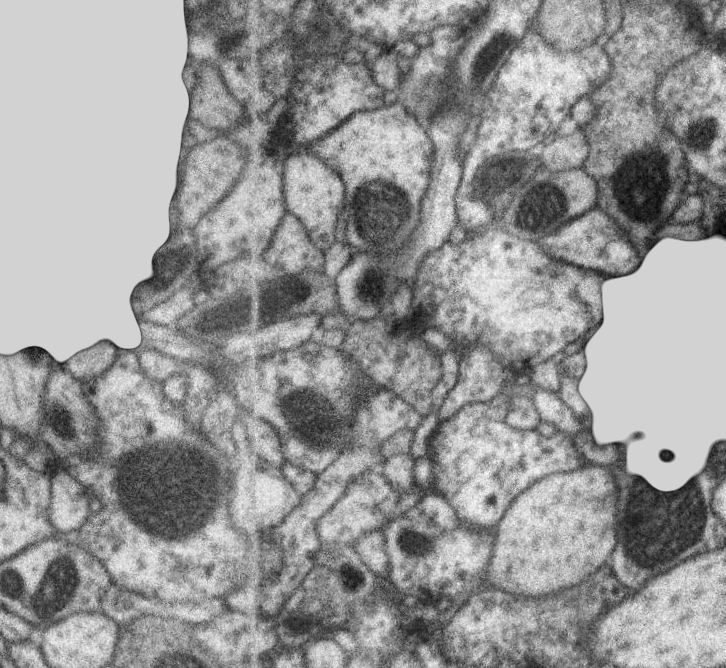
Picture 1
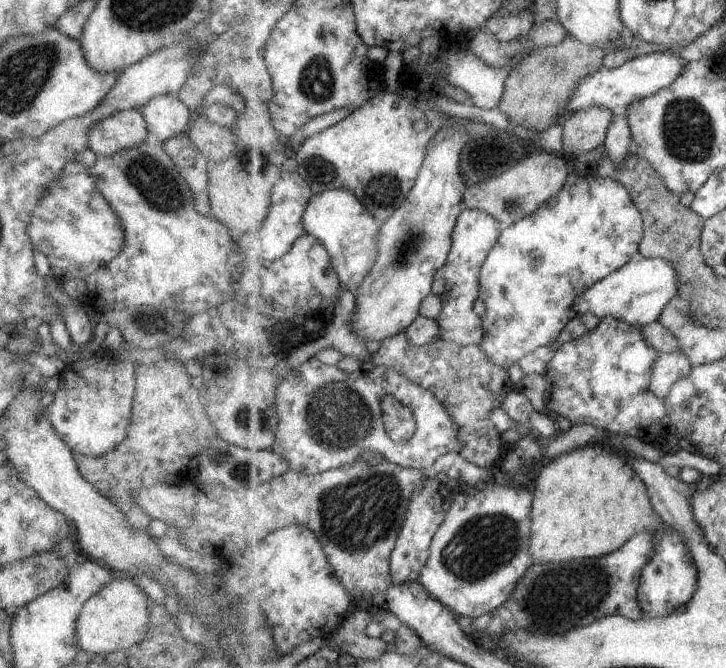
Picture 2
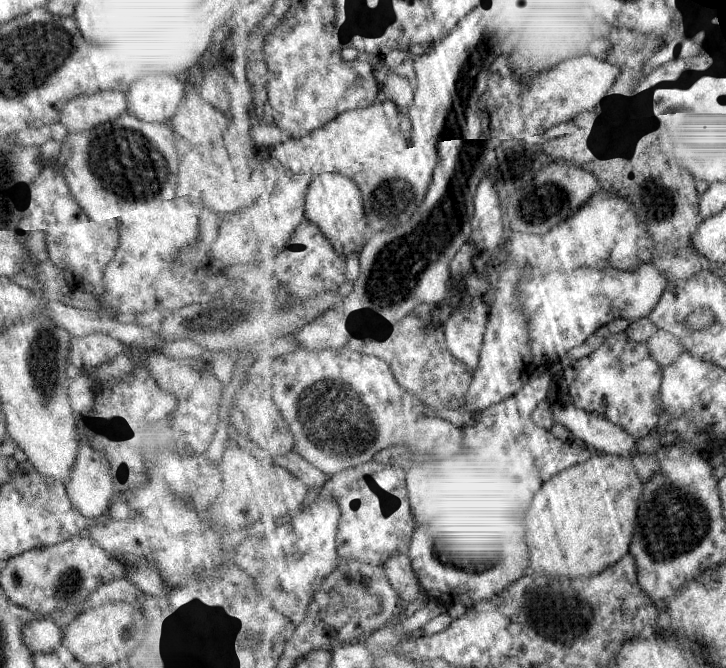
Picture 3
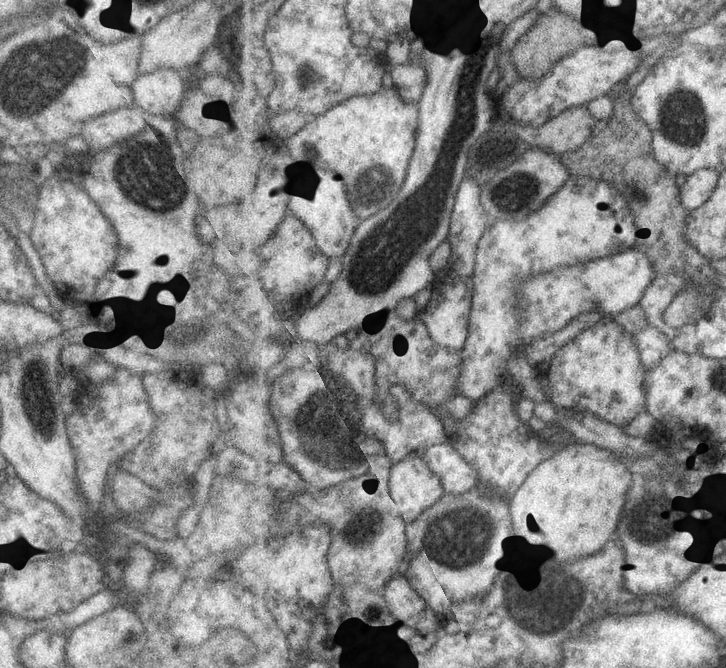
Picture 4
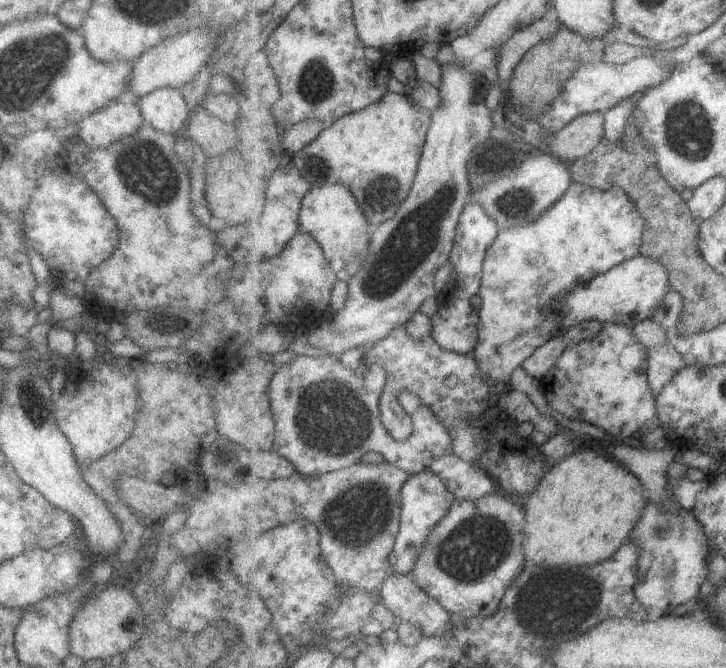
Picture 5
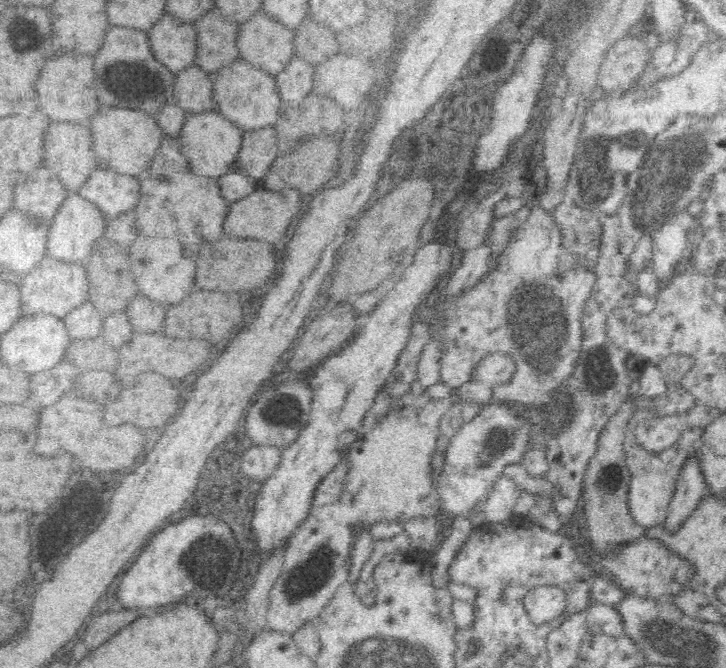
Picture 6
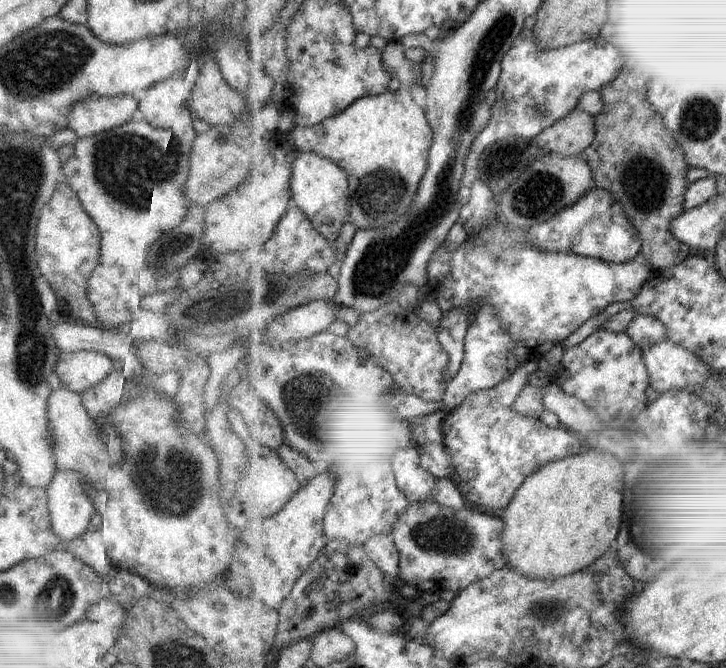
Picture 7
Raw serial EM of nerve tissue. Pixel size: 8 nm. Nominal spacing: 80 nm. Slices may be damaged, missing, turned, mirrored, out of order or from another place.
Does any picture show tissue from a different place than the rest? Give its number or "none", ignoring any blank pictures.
6

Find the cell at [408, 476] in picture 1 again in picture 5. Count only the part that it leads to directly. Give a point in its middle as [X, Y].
[427, 500]

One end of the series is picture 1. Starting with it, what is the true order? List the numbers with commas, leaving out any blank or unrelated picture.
1, 7, 3, 4, 5, 2

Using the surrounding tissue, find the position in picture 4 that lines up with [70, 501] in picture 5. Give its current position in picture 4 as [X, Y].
[77, 512]

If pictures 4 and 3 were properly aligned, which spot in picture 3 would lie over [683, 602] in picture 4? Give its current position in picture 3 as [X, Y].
[703, 611]

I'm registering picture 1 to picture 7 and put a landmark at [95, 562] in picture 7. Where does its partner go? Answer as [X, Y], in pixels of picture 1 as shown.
[97, 550]

